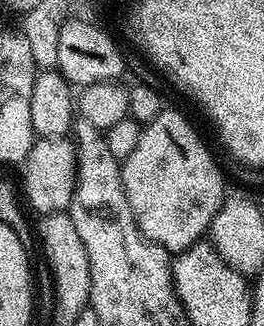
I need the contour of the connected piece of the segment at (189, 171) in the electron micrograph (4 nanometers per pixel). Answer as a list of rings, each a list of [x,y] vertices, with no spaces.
[[[169,108],[161,109],[155,120],[144,123],[135,152],[131,152],[131,156],[121,162],[121,179],[125,195],[131,204],[131,212],[142,234],[170,252],[183,251],[202,241],[227,197],[225,178],[221,175],[212,152],[205,147],[196,128],[179,111]]]

